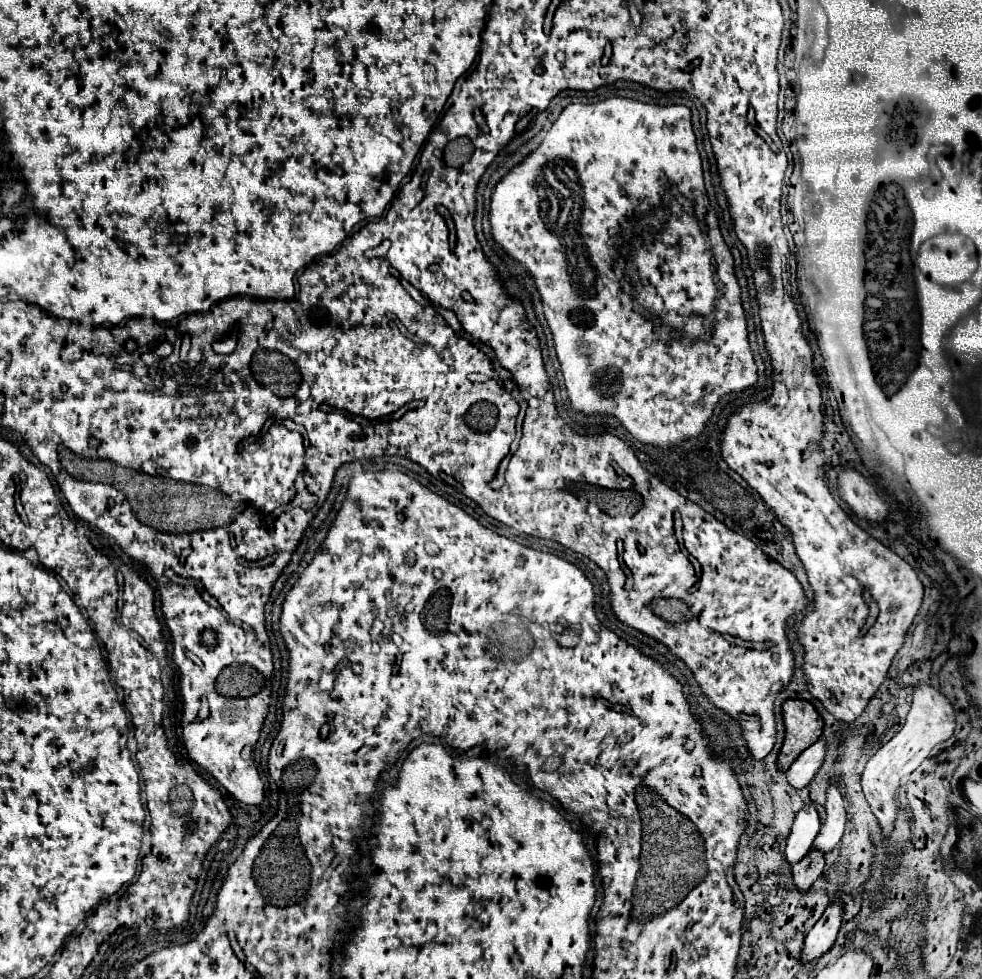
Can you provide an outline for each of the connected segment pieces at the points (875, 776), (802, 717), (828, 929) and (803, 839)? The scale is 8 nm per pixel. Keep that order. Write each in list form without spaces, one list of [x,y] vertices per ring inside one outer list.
[[[916,683],[912,691],[912,709],[906,717],[902,731],[896,733],[886,745],[882,745],[882,749],[866,763],[866,769],[862,773],[862,789],[866,801],[870,803],[872,813],[878,817],[884,835],[888,835],[894,829],[894,817],[896,817],[894,791],[900,779],[910,775],[926,757],[930,757],[936,745],[948,741],[954,735],[954,729],[956,729],[956,709],[952,701],[936,687],[928,683]]]
[[[786,699],[782,709],[786,723],[786,739],[778,755],[778,767],[786,771],[806,747],[820,739],[824,731],[824,721],[818,715],[816,707],[806,699]]]
[[[832,899],[832,903],[826,907],[822,917],[816,921],[816,925],[808,931],[804,949],[802,949],[802,959],[812,961],[818,959],[822,953],[826,953],[838,935],[840,923],[842,923],[842,913],[844,905],[840,899]]]
[[[806,805],[802,811],[798,811],[794,819],[794,825],[786,843],[786,859],[790,863],[800,861],[812,847],[818,831],[820,831],[820,817],[816,813],[816,807]]]

